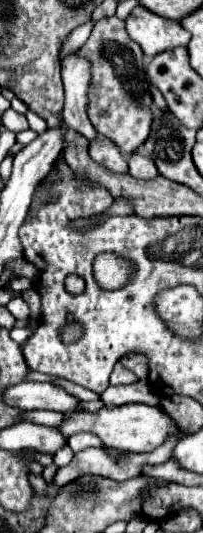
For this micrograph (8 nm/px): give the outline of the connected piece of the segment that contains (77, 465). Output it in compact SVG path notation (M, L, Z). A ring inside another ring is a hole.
M169 436L165 444L155 448L149 454L127 454L125 458L113 458L103 448L85 448L73 456L73 460L59 468L53 476L55 486L65 486L83 474L99 474L115 482L125 482L135 476L141 476L141 466L145 464L163 464L171 458L177 438Z

